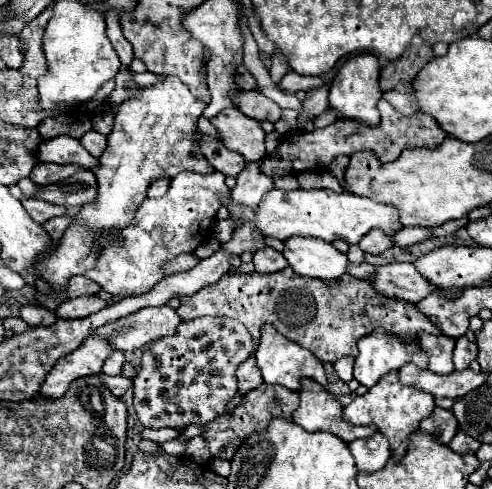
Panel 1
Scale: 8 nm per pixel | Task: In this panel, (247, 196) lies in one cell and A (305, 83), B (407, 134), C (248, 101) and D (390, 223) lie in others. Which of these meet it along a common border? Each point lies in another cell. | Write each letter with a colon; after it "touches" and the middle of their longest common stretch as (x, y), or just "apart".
A: apart
B: touches (264, 173)
C: apart
D: touches (250, 207)

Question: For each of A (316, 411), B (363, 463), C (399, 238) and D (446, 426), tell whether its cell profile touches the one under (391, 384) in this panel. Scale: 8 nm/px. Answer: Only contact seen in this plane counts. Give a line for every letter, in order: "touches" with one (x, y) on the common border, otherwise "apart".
A: touches (356, 425)
B: touches (387, 441)
C: apart
D: touches (425, 417)

